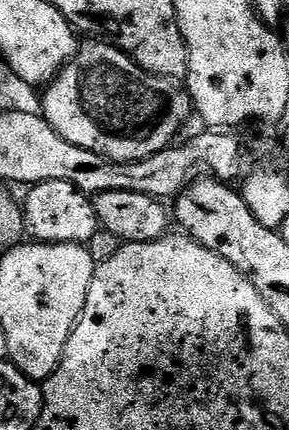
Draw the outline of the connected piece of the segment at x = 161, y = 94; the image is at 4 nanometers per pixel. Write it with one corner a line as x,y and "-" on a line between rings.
89,39
85,46
83,44
76,50
75,56
66,61
63,68
57,72
57,76
44,86
43,96
41,100
41,113
43,114
46,123
56,131
59,135
63,135
63,139
67,139
67,143
75,143
75,147
83,147
87,151
95,151
99,155
108,157
111,161
138,161
139,159
147,159
151,155
155,155
159,151
170,148
178,140
177,132
184,127
189,121
189,116
194,116
195,110
193,100
189,98
188,92
184,88
181,89
180,84
174,83
172,80
164,77
157,77
154,73
143,71
134,63
126,53
122,53
116,45
106,43
101,39

